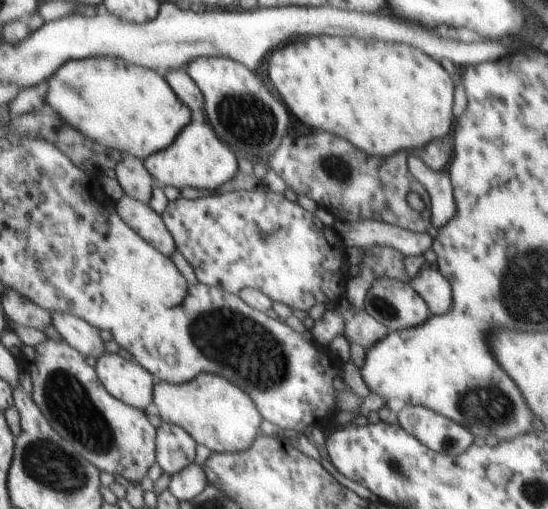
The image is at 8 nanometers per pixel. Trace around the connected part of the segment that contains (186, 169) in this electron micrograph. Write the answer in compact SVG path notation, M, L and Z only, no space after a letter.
M197 112L195 116L191 124L182 130L167 149L151 154L145 159L145 165L148 172L164 186L174 186L179 190L186 186L200 190L215 190L236 176L236 172L239 171L238 156L216 136L202 112Z

